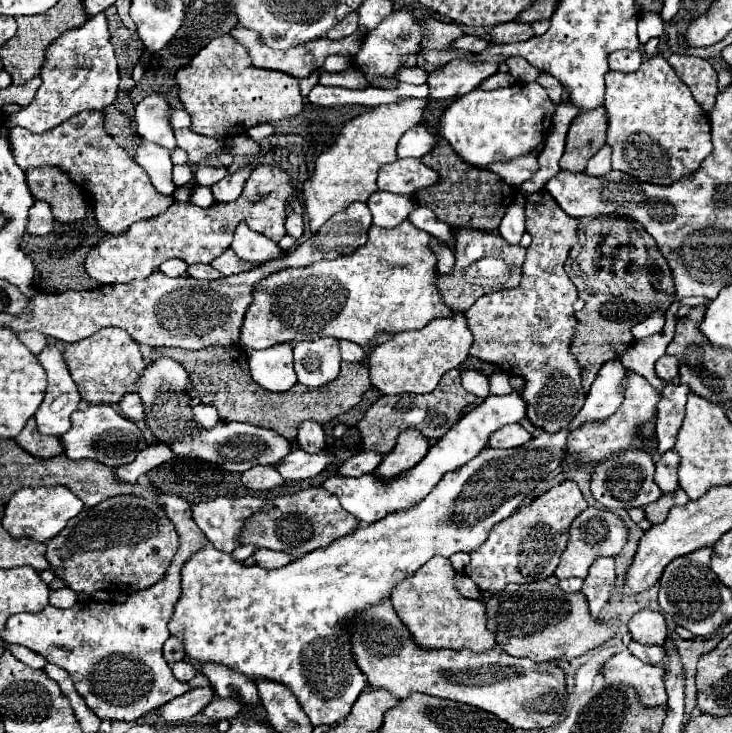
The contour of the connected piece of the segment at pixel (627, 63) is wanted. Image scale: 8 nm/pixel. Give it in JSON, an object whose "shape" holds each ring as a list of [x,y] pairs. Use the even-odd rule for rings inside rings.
{"shape":[[[641,48],[637,50],[617,50],[609,56],[609,68],[619,70],[619,72],[635,72],[641,66],[643,52]]]}

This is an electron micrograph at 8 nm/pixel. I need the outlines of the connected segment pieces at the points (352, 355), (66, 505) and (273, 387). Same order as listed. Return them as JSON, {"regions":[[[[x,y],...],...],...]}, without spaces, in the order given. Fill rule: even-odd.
{"regions":[[[[339,340],[339,348],[341,348],[341,358],[345,362],[359,362],[365,358],[365,352],[357,344],[351,344],[347,340]]],[[[51,486],[51,488],[23,488],[11,496],[7,502],[3,516],[3,528],[13,536],[13,538],[33,538],[37,542],[47,542],[55,538],[69,522],[69,518],[77,516],[83,510],[83,502],[69,492],[63,486]]],[[[289,344],[249,350],[249,370],[253,380],[269,392],[287,392],[297,382],[293,370],[293,348]]]]}

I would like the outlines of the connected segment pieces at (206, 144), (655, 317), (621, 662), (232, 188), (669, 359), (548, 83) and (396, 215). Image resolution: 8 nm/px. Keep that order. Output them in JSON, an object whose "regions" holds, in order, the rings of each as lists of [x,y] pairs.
{"regions":[[[[189,128],[175,130],[175,138],[177,138],[177,146],[189,154],[191,164],[199,164],[207,154],[211,154],[223,146],[223,140],[199,136],[199,134],[191,132]]],[[[659,310],[659,312],[649,314],[645,320],[641,320],[641,324],[633,326],[631,332],[637,340],[641,340],[641,338],[647,338],[647,336],[653,336],[653,334],[661,332],[663,324],[665,324],[665,310]]],[[[629,650],[609,658],[603,668],[603,676],[609,684],[631,684],[637,690],[639,700],[649,708],[667,704],[663,674],[665,672],[661,666],[643,664]]],[[[245,164],[237,172],[227,174],[221,182],[217,182],[211,188],[215,200],[217,202],[231,202],[231,200],[235,200],[243,192],[243,184],[247,182],[247,176],[251,176],[251,172],[253,172],[253,166]]],[[[661,356],[659,360],[657,360],[657,364],[655,364],[655,370],[657,370],[657,376],[661,378],[661,380],[673,380],[673,378],[677,378],[677,368],[679,368],[679,364],[677,364],[677,360],[675,360],[675,356]]],[[[541,74],[541,76],[537,78],[537,82],[539,82],[545,90],[547,90],[549,98],[553,100],[553,104],[559,104],[559,102],[561,102],[561,96],[563,96],[563,86],[559,84],[559,80],[551,78],[549,74]]],[[[375,192],[369,202],[367,202],[371,214],[373,214],[373,224],[383,226],[383,228],[395,228],[403,220],[409,218],[413,208],[417,206],[411,196],[399,196],[399,194],[389,194],[389,192]]]]}

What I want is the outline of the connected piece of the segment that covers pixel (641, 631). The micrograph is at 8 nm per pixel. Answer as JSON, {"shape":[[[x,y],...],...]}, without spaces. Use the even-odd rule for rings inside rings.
{"shape":[[[639,610],[631,620],[629,620],[629,632],[633,640],[641,644],[657,644],[663,646],[667,638],[667,624],[661,612],[655,610]]]}

